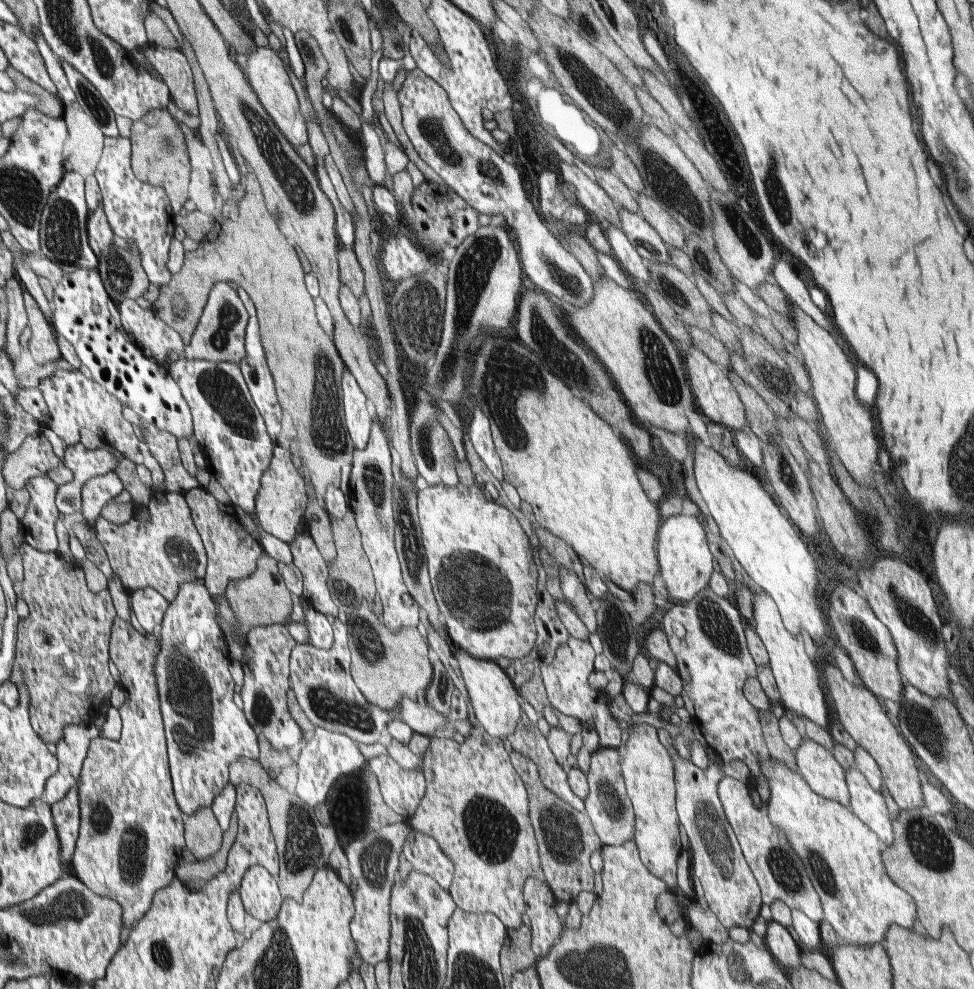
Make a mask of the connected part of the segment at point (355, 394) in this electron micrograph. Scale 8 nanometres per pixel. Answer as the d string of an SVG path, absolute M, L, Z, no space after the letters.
M346 368L343 381L345 431L350 435L354 446L364 450L369 442L370 434L372 434L374 420L368 414L365 392L348 368Z

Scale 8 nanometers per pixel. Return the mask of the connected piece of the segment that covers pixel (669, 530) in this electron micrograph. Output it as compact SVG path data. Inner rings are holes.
M677 514L669 516L664 523L661 524L657 534L657 550L658 550L658 564L661 565L660 574L666 583L666 590L670 594L671 605L684 604L692 600L704 587L709 586L710 577L714 573L714 566L712 566L712 554L710 554L710 546L704 538L704 526L702 520L698 516L686 516Z

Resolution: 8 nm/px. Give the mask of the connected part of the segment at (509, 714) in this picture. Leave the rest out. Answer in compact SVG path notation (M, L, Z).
M454 646L453 656L458 660L464 686L470 700L472 700L472 708L474 708L477 723L482 725L486 732L492 736L502 738L502 736L514 733L522 712L520 712L520 704L516 700L516 690L510 682L510 678L504 674L504 670L498 666L498 662L486 662L486 660L478 657L472 658L469 652Z

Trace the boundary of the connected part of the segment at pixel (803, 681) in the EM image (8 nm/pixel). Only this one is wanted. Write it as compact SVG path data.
M752 588L754 599L754 630L765 644L770 656L770 668L773 672L781 698L781 704L786 710L791 710L797 716L808 717L818 726L829 730L828 708L820 686L820 672L813 660L804 649L801 637L792 635L785 628L784 618L772 597L762 588Z

